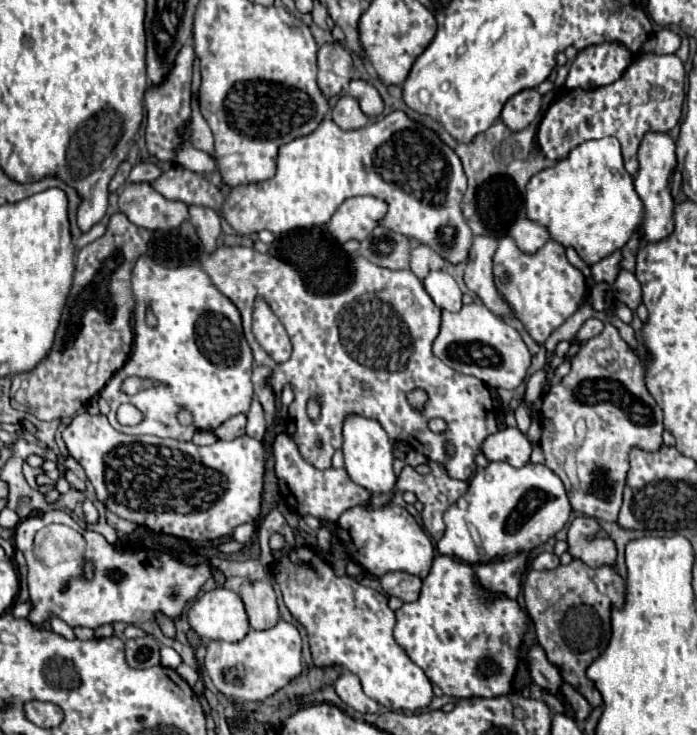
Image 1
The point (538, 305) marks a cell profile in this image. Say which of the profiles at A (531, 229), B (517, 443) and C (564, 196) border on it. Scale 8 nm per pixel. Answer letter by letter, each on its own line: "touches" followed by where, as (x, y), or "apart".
A: touches (523, 251)
B: apart
C: touches (559, 243)

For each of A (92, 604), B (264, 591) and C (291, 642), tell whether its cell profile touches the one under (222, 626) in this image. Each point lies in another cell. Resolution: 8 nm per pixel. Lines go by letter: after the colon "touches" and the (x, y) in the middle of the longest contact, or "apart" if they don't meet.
A: touches (190, 606)
B: touches (245, 609)
C: touches (229, 641)

